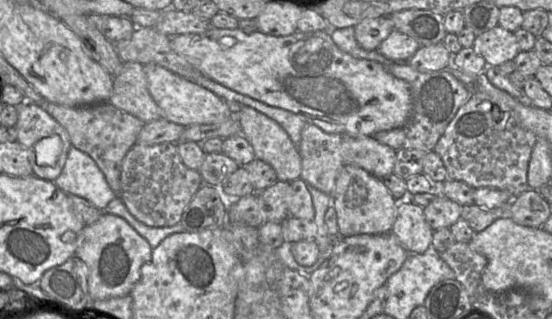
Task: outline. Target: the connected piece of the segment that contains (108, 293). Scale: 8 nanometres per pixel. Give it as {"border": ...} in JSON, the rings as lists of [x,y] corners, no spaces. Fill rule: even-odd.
{"border":[[[103,212],[92,224],[86,224],[81,233],[81,244],[75,256],[83,260],[88,267],[88,291],[93,300],[105,300],[130,294],[140,278],[141,267],[151,259],[152,247],[133,227],[120,216]]]}

